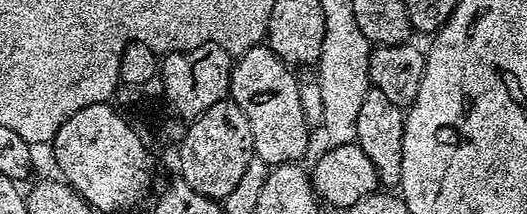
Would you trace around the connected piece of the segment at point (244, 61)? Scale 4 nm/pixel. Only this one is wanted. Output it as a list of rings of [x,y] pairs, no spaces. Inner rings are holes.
[[[262,43],[251,47],[234,60],[229,84],[229,97],[247,115],[247,123],[251,123],[253,136],[253,152],[263,159],[270,167],[300,162],[301,156],[309,149],[309,126],[303,115],[302,104],[299,103],[299,77],[294,70],[286,65],[280,57],[273,54],[268,44]]]

